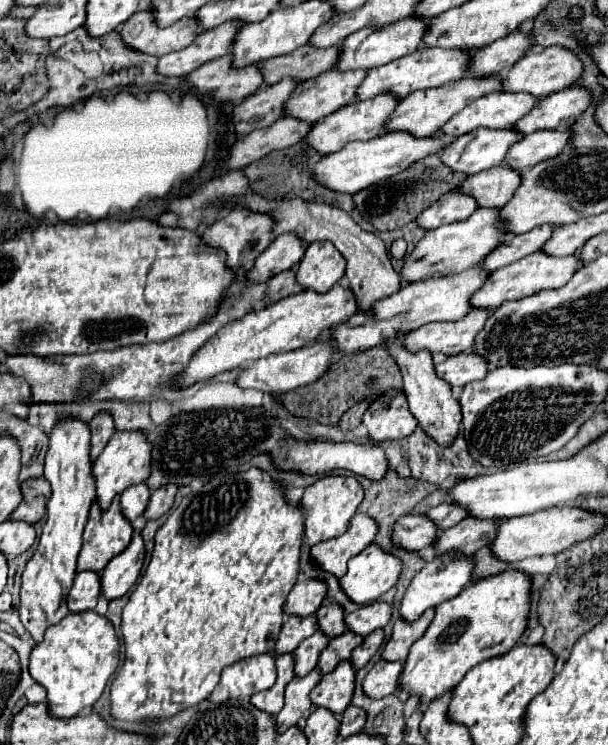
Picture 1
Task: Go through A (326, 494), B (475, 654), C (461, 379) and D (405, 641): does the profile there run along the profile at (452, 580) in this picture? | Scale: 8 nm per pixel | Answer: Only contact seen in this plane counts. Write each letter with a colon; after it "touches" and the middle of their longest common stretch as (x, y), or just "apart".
A: apart
B: touches (454, 596)
C: apart
D: touches (418, 617)

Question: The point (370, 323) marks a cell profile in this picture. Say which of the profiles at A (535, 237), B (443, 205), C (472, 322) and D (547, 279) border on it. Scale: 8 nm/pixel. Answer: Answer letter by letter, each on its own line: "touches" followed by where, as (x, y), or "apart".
A: touches (484, 269)
B: apart
C: touches (441, 321)
D: touches (477, 290)

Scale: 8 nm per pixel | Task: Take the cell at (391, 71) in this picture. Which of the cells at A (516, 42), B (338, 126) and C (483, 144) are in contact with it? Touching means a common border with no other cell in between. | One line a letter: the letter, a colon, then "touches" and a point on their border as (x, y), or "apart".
A: touches (470, 62)
B: touches (379, 94)
C: apart

